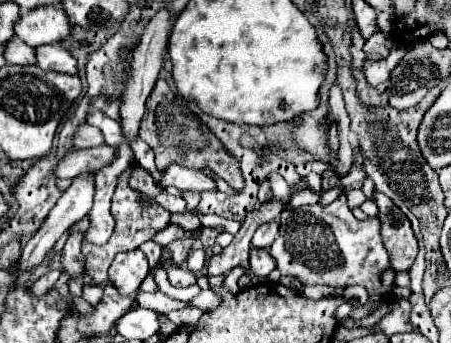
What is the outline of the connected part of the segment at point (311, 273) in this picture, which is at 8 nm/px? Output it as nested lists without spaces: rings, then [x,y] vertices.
[[[337,197],[327,207],[303,205],[291,211],[285,209],[281,213],[279,237],[273,241],[269,253],[277,261],[281,275],[295,277],[303,285],[327,285],[333,289],[347,289],[353,285],[365,287],[369,301],[349,315],[357,321],[369,317],[395,297],[395,269],[391,267],[379,227],[379,219],[355,219],[345,197]]]

